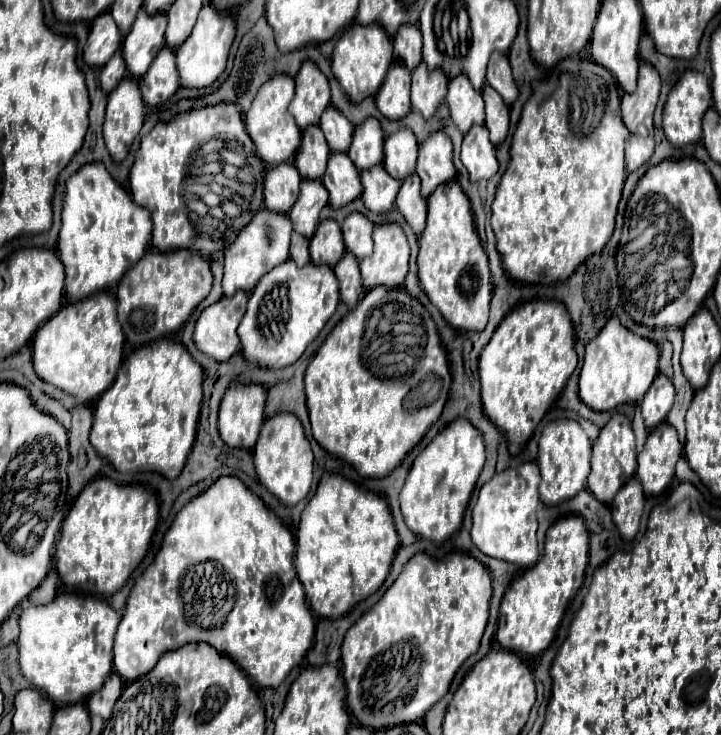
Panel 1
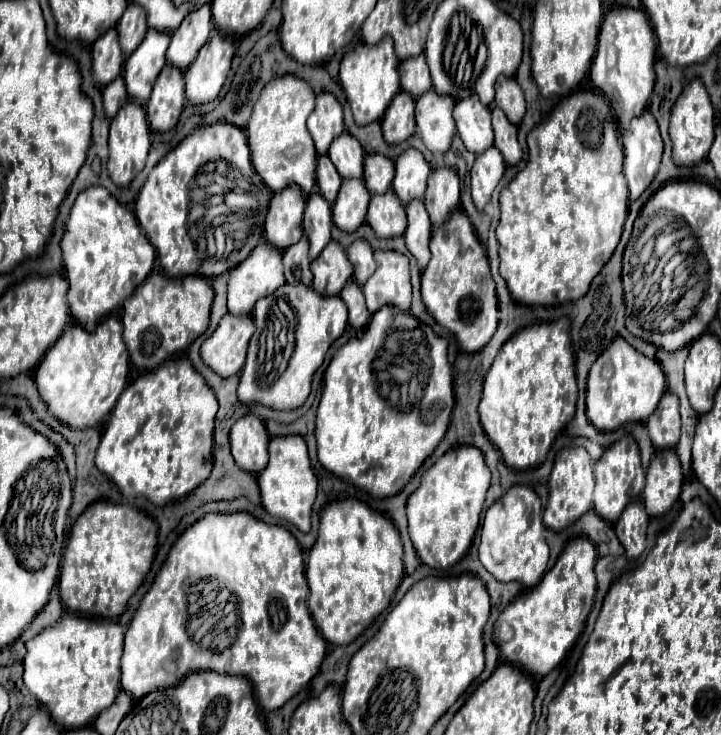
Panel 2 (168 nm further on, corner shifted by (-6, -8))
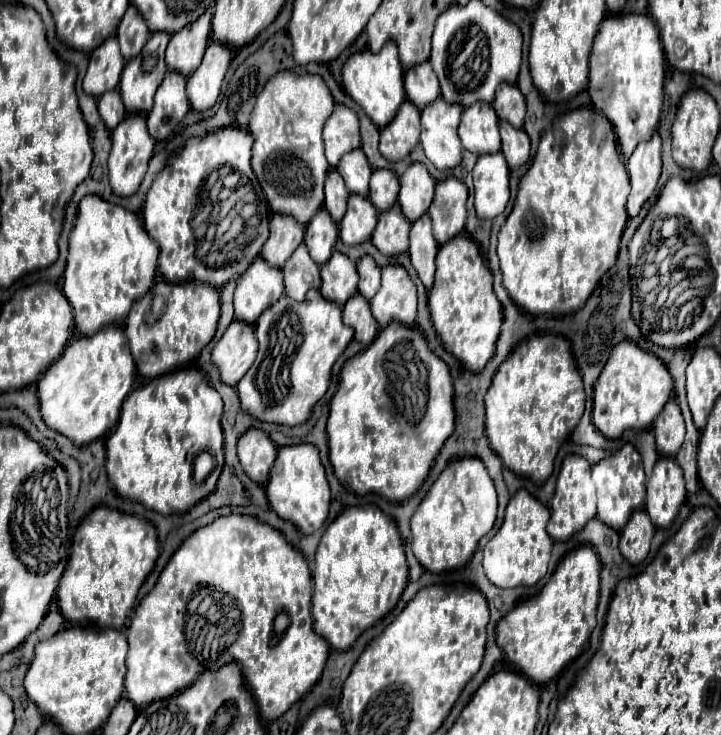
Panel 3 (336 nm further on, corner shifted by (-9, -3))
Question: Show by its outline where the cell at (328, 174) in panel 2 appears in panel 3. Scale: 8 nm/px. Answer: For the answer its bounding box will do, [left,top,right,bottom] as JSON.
[324,170,350,222]

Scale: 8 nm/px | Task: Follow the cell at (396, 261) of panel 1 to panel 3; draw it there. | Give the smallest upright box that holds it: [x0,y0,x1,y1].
[370,266,416,328]

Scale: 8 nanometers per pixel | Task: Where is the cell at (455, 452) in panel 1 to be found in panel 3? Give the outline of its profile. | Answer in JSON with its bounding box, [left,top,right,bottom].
[412,458,498,572]

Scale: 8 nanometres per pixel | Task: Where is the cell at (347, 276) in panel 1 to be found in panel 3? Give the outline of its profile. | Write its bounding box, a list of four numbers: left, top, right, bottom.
[342,294,380,346]

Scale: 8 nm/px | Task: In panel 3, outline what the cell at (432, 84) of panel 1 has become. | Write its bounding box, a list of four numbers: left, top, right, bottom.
[420,98,462,168]

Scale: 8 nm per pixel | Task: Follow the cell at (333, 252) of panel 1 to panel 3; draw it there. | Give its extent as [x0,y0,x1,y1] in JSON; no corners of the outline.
[322,252,358,306]

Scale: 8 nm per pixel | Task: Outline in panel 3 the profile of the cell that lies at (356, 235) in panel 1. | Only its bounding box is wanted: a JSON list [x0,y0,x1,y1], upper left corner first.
[358,256,380,302]

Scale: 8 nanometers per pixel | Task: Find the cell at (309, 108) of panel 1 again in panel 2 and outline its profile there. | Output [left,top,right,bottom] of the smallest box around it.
[307,91,345,153]

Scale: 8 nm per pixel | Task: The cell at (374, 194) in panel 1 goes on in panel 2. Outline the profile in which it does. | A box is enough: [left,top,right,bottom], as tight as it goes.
[367,191,407,237]

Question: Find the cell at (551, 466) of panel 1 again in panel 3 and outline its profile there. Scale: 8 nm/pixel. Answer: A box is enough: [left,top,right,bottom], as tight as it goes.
[548,456,596,542]

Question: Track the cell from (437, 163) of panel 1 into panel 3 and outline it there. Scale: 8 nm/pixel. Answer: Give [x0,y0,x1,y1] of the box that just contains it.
[428,178,468,244]

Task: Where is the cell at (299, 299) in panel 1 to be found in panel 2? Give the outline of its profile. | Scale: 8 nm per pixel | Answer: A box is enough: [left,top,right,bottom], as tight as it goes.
[239,283,347,409]

